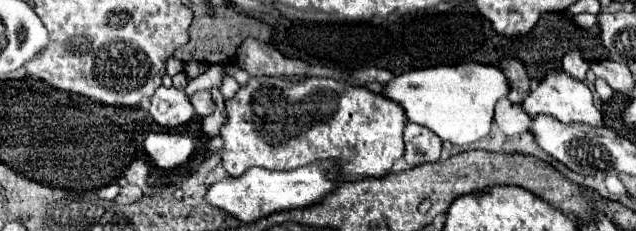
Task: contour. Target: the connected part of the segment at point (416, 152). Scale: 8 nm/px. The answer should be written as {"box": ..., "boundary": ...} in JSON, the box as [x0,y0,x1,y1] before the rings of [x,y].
{"box":[403,122,441,168],"boundary":[[[407,122],[403,132],[405,142],[405,156],[409,168],[425,164],[425,162],[437,162],[441,156],[441,138],[433,132],[429,132],[425,126]]]}

